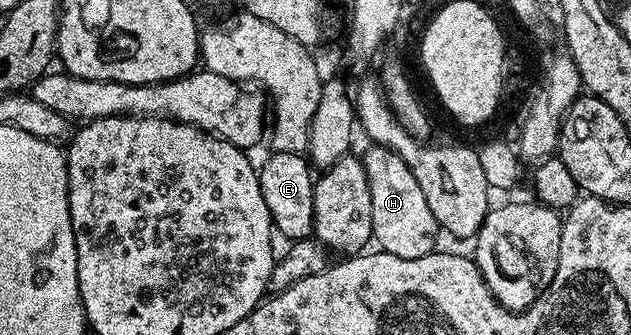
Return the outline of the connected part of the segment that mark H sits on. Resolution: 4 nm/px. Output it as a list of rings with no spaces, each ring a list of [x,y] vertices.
[[[373,144],[368,148],[363,161],[367,184],[371,184],[372,241],[391,256],[403,256],[403,260],[415,260],[434,253],[438,249],[439,227],[435,216],[431,216],[423,188],[419,188],[419,180],[415,180],[411,168],[407,168],[404,160],[388,146]]]

